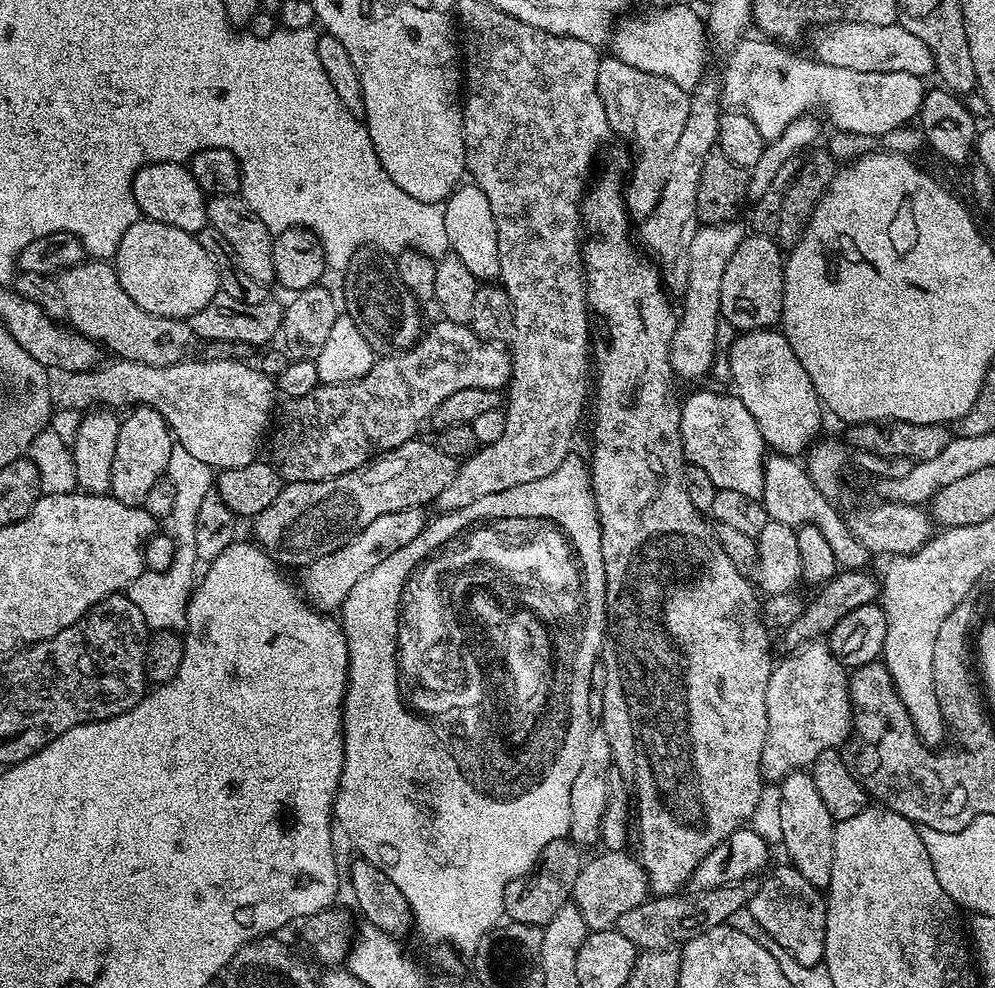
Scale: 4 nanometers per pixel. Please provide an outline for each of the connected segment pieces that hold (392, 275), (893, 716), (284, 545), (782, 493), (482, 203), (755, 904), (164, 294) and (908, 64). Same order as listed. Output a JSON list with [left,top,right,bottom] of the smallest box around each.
[[343,246,421,354],[842,662,964,832],[255,438,457,566],[762,454,870,569],[443,183,500,282],[747,866,828,968],[114,219,220,320],[811,20,936,78]]

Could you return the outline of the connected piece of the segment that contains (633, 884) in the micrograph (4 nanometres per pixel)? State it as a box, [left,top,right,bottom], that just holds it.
[571,850,649,931]

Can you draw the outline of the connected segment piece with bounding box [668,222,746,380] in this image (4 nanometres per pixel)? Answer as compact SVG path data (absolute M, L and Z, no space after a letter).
M743 223L705 224L697 228L694 242L690 242L690 270L688 284L684 287L684 312L679 313L674 338L670 342L670 362L677 377L685 376L692 380L695 376L704 376L713 371L717 360L718 337L722 327L720 315L720 295L722 294L722 274L726 271L726 262L734 258L734 250L744 241L746 228Z

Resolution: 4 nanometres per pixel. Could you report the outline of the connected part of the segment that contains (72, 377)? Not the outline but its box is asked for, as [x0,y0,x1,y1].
[47,358,278,471]

